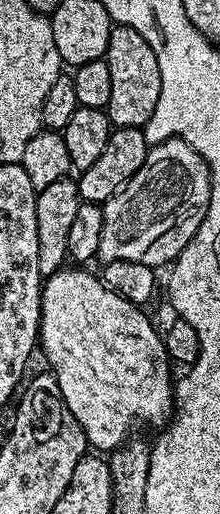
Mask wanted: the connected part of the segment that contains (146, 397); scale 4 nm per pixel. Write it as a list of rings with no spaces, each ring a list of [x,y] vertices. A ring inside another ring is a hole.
[[[62,268],[56,270],[54,274],[48,275],[48,277],[44,279],[41,288],[41,328],[39,331],[39,346],[40,349],[45,349],[45,354],[49,357],[48,369],[57,378],[61,399],[67,404],[71,416],[75,416],[75,420],[79,420],[79,424],[85,433],[86,443],[88,443],[94,451],[112,452],[134,433],[133,425],[135,425],[136,422],[146,422],[149,426],[157,426],[156,428],[164,427],[166,423],[168,423],[175,409],[173,405],[175,374],[169,371],[171,359],[168,352],[165,351],[165,339],[159,333],[159,330],[153,327],[152,320],[144,314],[146,311],[142,309],[142,307],[136,306],[134,302],[129,302],[123,296],[116,294],[114,290],[109,289],[109,287],[105,285],[104,281],[102,281],[98,275],[96,278],[95,275],[88,274],[88,272],[85,271],[88,269],[69,269],[70,268]]]

